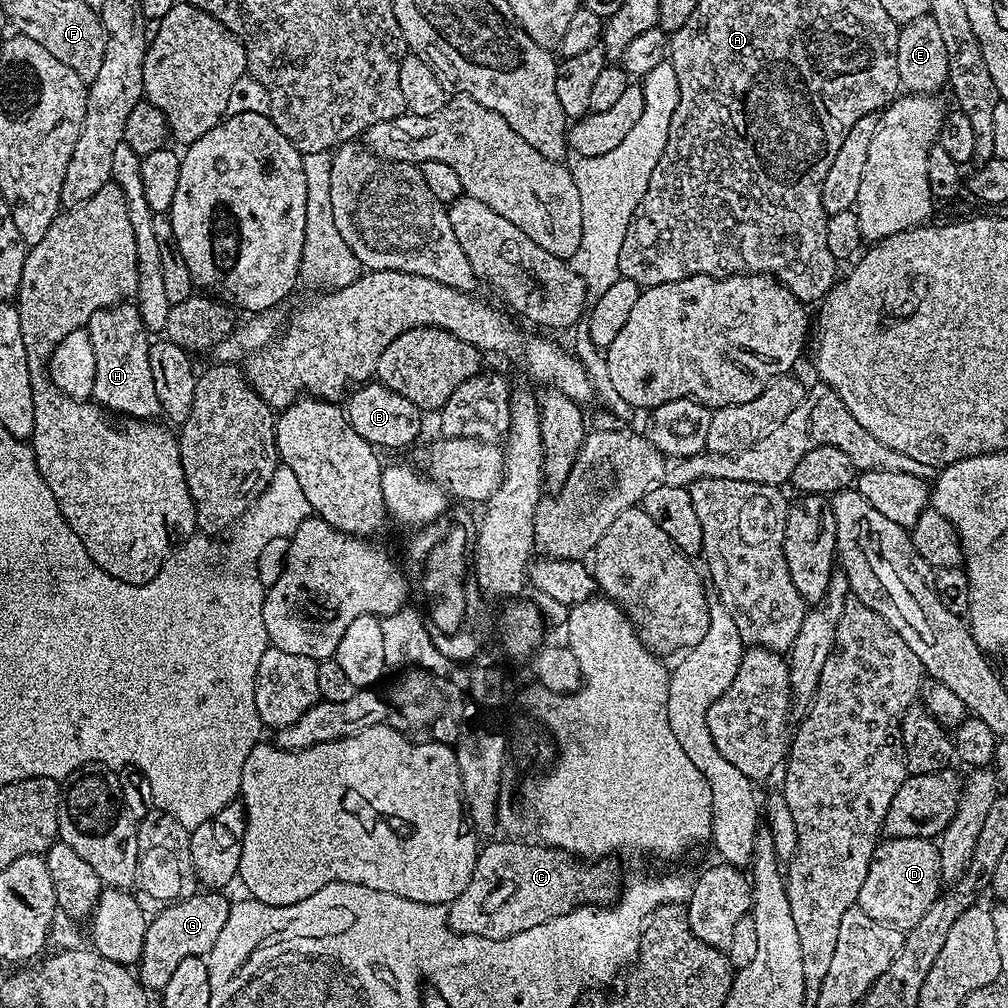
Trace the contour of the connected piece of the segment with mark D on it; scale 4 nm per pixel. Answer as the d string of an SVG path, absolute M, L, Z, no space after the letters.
M920 836L885 839L876 845L870 870L866 870L866 882L862 882L862 890L858 890L856 907L878 922L907 930L916 925L926 910L930 910L941 891L940 855L932 840L924 840Z

